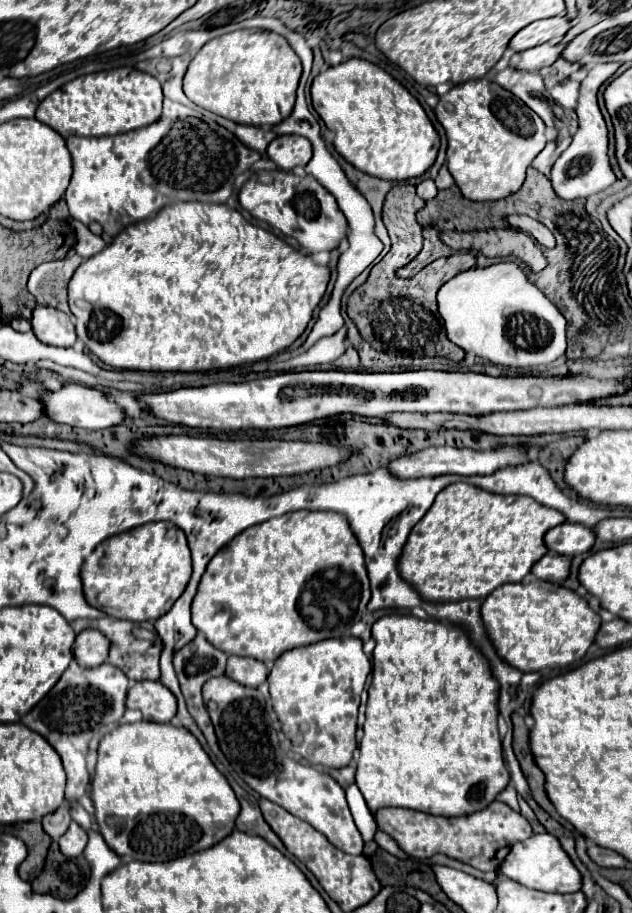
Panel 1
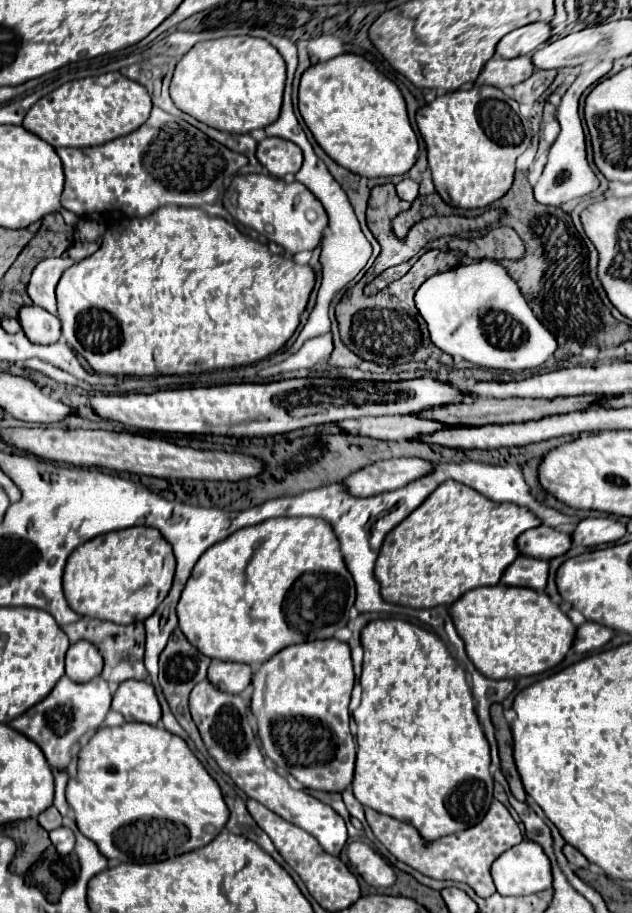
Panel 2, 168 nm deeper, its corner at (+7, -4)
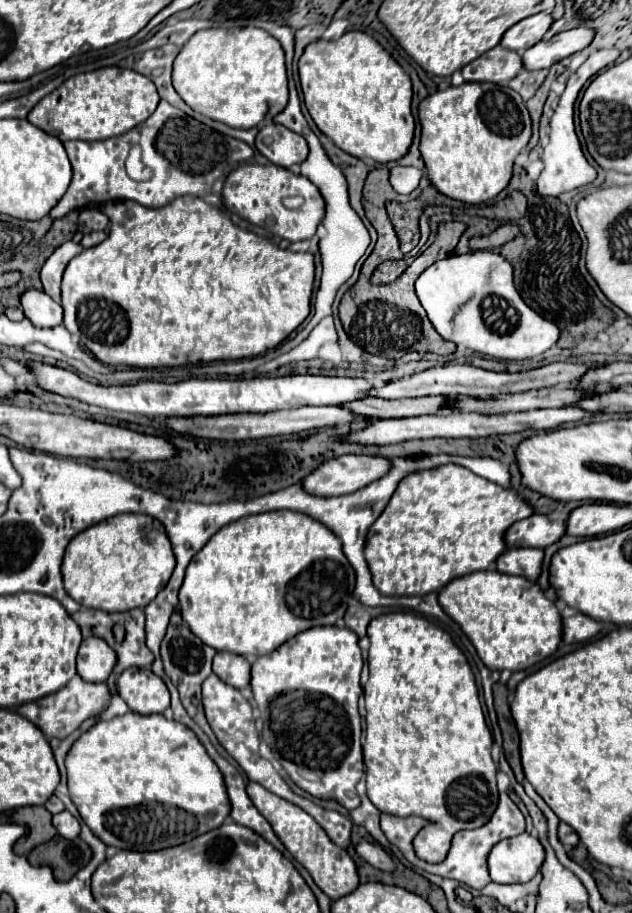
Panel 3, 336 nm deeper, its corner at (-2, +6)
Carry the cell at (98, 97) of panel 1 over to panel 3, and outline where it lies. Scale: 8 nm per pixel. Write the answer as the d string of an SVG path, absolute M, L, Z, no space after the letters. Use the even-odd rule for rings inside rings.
M99 68L85 74L75 74L65 80L59 88L47 94L27 116L31 124L57 136L61 142L67 140L105 140L119 136L137 124L145 122L157 108L159 94L155 84L129 68Z

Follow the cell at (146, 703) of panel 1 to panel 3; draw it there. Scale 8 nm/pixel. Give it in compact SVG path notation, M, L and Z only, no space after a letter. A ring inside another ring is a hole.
M129 668L117 680L117 693L107 711L111 711L113 713L111 718L115 718L125 716L127 712L163 714L167 708L169 690L165 682L159 676L155 676L149 668Z

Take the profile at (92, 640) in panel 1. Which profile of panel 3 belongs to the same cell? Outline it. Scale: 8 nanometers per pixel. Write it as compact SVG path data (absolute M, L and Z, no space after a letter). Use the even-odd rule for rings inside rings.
M85 638L77 654L77 674L87 682L105 682L115 666L113 648L103 638Z

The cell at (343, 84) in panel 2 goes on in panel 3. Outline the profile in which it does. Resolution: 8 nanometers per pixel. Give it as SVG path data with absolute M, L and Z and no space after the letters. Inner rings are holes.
M353 30L333 42L311 42L299 60L299 78L305 106L313 122L343 152L355 158L371 158L379 164L399 160L409 152L415 134L415 120L411 114L411 80L405 70L391 58L391 54L383 50L379 42L375 42L369 34Z

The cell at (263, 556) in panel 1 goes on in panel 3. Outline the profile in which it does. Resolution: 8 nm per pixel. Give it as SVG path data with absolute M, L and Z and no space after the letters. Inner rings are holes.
M277 510L245 516L223 526L189 564L179 592L179 604L183 620L207 646L241 656L263 656L303 630L335 626L345 616L353 590L355 570L343 554L341 540L307 514Z

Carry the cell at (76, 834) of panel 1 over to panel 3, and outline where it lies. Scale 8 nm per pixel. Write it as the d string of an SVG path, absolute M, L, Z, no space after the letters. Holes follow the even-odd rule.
M67 810L53 816L53 826L59 830L59 834L63 838L73 840L79 836L79 820L75 816L71 816Z

